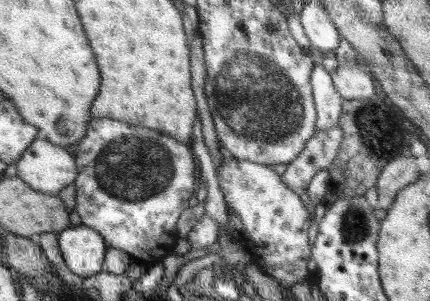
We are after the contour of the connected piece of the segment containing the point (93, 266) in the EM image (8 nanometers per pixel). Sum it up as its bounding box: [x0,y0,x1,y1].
[58,226,108,278]

